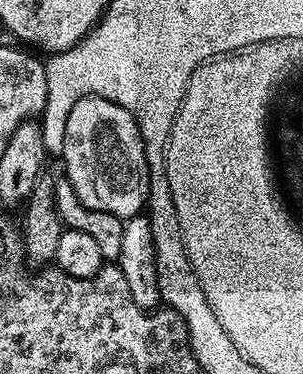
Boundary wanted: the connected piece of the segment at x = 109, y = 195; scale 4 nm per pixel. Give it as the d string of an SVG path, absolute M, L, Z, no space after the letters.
M84 97L75 103L75 107L71 107L71 115L67 115L67 127L65 128L65 138L63 139L63 151L60 156L65 160L64 176L71 183L71 187L75 191L75 195L87 207L91 207L95 211L107 211L111 215L122 219L136 217L146 208L149 199L149 164L147 163L147 155L145 154L145 144L141 138L141 132L137 126L137 120L131 115L131 111L127 111L123 107L119 107L119 103L111 103L111 99L103 99L102 97Z

